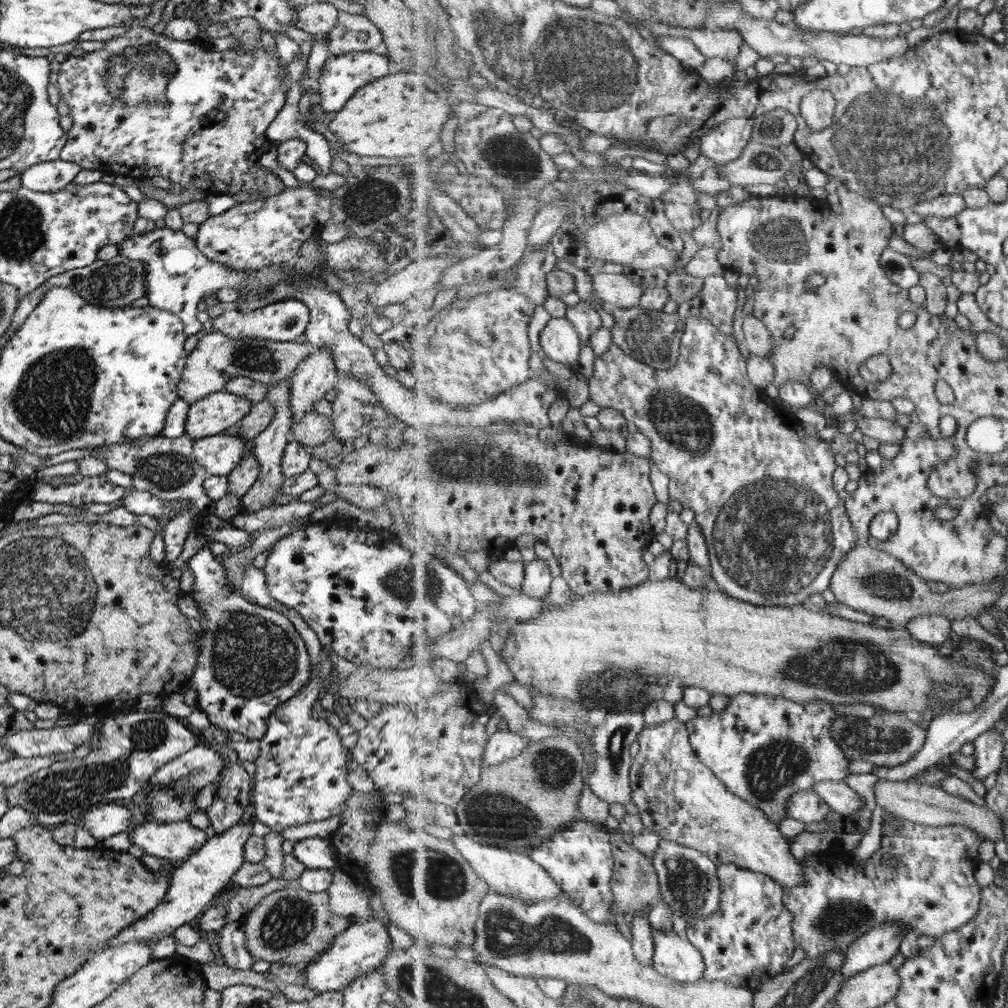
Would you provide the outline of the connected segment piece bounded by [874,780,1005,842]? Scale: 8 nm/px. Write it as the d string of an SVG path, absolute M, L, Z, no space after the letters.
M879 780L874 786L876 804L885 812L915 821L926 826L963 826L976 836L984 836L996 842L1005 838L1002 818L996 815L987 804L978 806L959 795L947 794L941 787L919 783L913 780L885 781Z

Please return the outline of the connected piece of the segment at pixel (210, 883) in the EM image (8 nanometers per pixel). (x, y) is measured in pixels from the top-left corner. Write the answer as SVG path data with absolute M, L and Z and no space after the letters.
M251 813L245 819L226 831L214 833L193 854L184 861L176 864L171 872L167 890L162 902L151 912L148 912L141 920L135 920L131 927L123 932L117 932L115 938L111 938L103 949L115 947L128 941L151 941L151 939L163 939L173 929L192 921L197 914L206 910L219 893L228 888L230 876L241 866L244 861L242 850L247 837L251 835L252 822L255 819Z

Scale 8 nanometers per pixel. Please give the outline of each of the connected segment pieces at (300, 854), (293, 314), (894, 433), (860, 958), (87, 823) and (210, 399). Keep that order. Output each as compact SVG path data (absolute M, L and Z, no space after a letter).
M304 838L294 842L291 853L306 869L331 869L335 853L328 838Z
M289 298L272 302L252 311L225 311L213 319L213 328L223 333L230 340L259 338L261 340L278 340L279 342L294 341L304 334L309 318L308 308L299 299Z
M858 413L849 415L857 424L863 435L871 436L882 444L902 443L906 440L905 430L901 424L893 420L883 420L881 418L866 418Z
M883 924L882 927L869 929L863 938L847 950L843 963L845 982L869 968L889 963L899 953L899 946L905 940L899 927L901 924Z
M109 802L86 812L81 822L87 832L100 843L117 832L127 831L130 820L131 812L125 803Z
M225 390L212 392L188 406L184 435L191 440L219 435L238 424L251 405L246 398Z

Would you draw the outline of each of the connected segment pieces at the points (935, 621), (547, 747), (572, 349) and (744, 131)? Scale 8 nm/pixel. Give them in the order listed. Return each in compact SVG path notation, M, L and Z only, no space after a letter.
M931 614L911 619L904 627L915 637L933 646L949 641L953 618L942 614Z
M563 734L527 745L519 756L482 771L479 784L475 785L473 790L454 807L458 815L458 830L483 844L504 849L519 848L520 853L533 852L537 846L551 840L551 837L557 835L559 831L571 828L575 821L582 819L578 808L583 790L583 766L585 766L585 756L578 743Z
M566 316L552 318L548 322L546 329L541 333L540 343L549 359L564 365L577 365L582 338Z
M727 119L705 135L700 152L711 158L715 164L724 165L738 159L751 140L753 119Z

